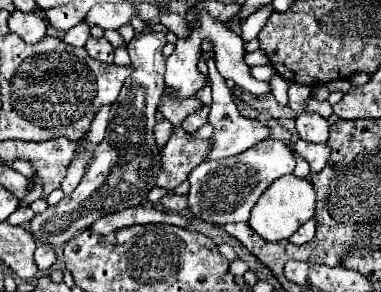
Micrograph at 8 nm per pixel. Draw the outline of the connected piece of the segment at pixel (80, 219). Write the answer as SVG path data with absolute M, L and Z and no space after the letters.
M144 32L126 46L132 58L134 72L124 82L120 96L112 106L106 136L96 146L78 188L70 196L64 196L56 206L48 206L42 214L36 214L30 220L32 236L38 242L50 246L64 244L74 238L76 232L90 228L98 218L124 210L126 206L138 206L146 202L146 196L156 186L156 178L160 172L162 148L156 144L150 128L150 104L158 104L164 92L164 44L166 34Z

